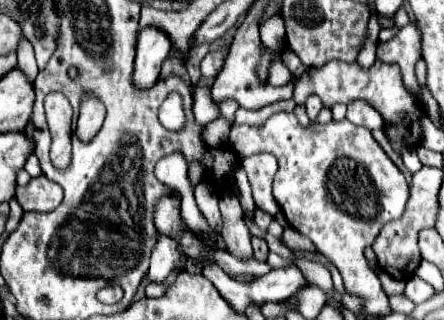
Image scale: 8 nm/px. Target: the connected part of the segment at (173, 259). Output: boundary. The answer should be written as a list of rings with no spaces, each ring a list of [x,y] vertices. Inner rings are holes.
[[[160,235],[150,255],[150,281],[162,283],[170,275],[170,271],[182,261],[184,253],[180,251],[180,245],[174,239]]]

